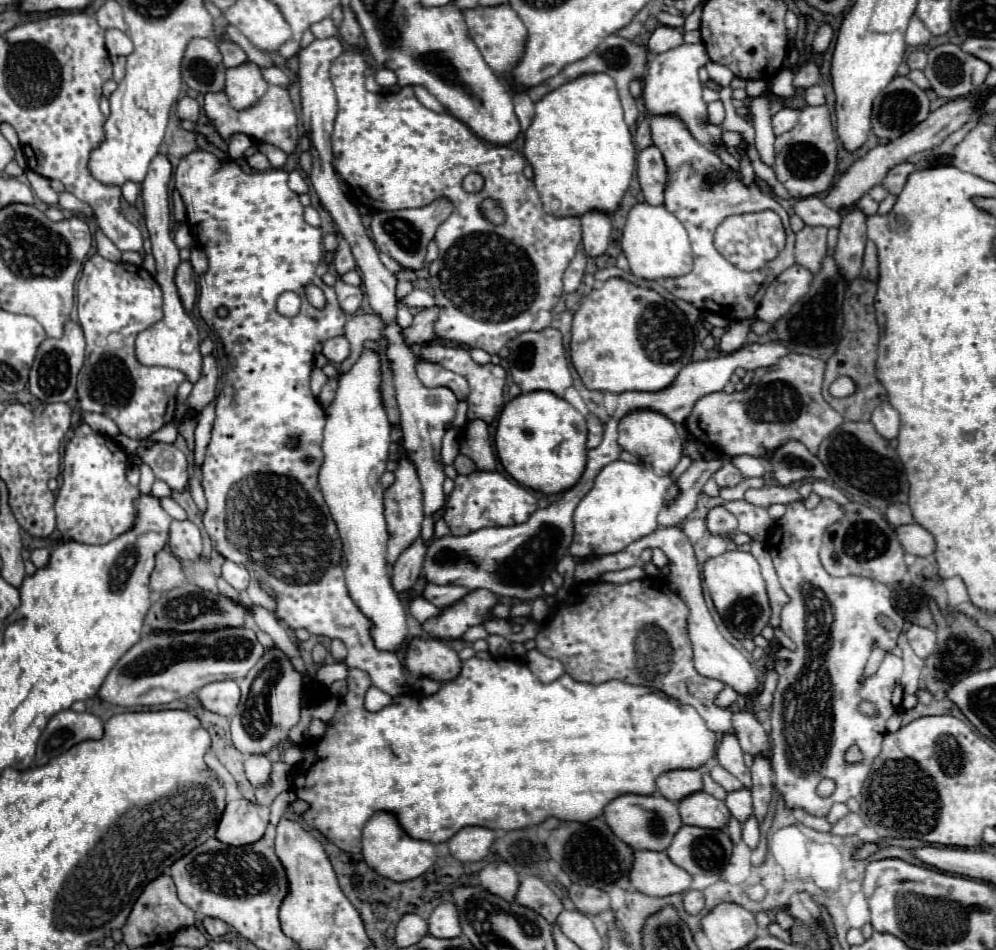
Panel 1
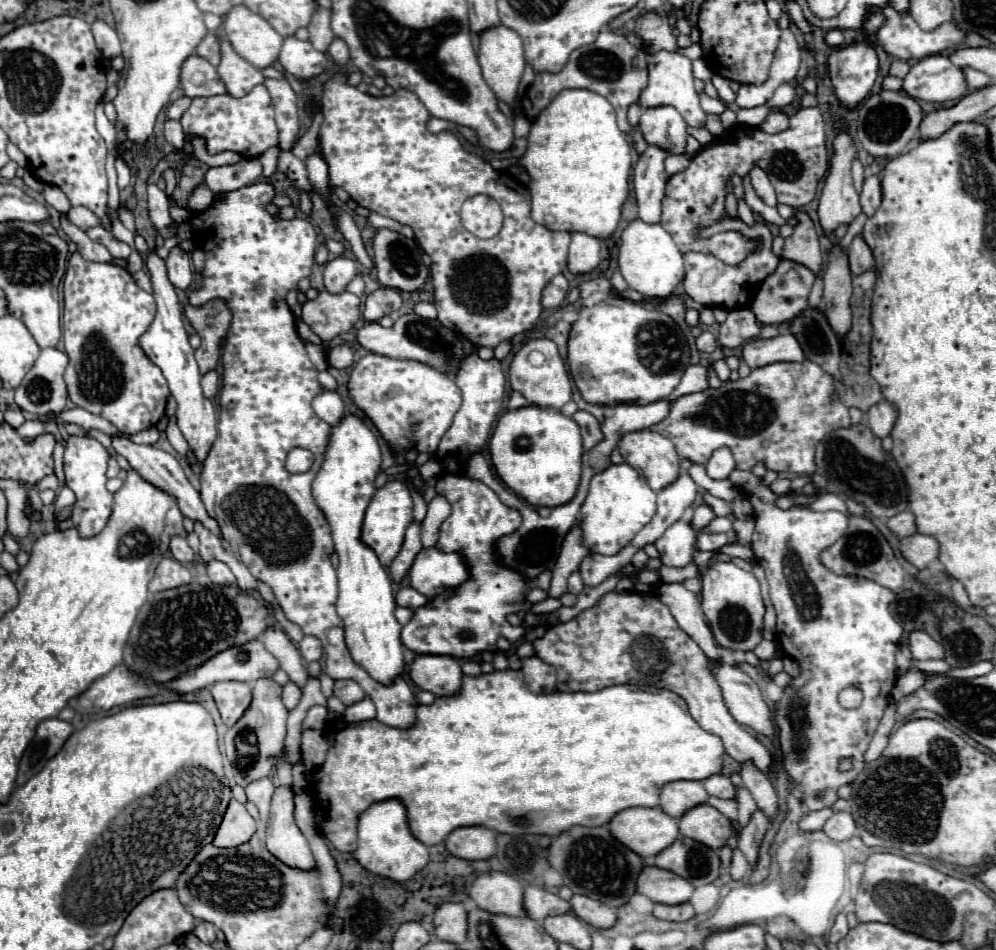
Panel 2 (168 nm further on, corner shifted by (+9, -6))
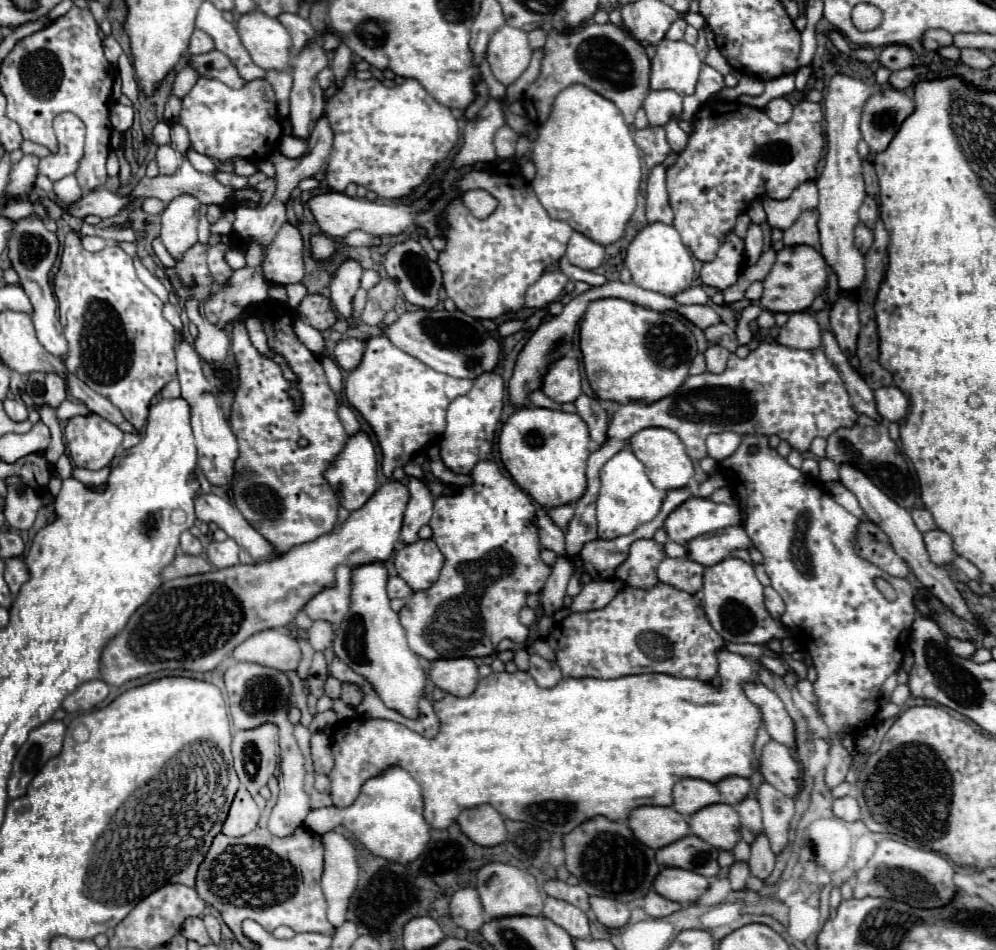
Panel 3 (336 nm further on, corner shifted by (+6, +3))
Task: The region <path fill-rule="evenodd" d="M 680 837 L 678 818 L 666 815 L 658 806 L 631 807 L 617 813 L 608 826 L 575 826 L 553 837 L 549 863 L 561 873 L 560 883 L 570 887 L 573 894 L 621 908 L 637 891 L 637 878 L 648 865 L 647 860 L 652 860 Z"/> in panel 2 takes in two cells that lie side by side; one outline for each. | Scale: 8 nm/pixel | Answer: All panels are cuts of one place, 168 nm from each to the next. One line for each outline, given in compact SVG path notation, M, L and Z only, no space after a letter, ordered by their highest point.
M658 806L625 809L617 813L608 826L620 843L647 860L681 837L678 818L666 815Z
M575 826L556 835L549 847L549 863L561 873L560 883L570 887L573 894L585 895L614 908L625 906L631 899L637 891L637 878L648 865L647 859L620 843L609 826Z

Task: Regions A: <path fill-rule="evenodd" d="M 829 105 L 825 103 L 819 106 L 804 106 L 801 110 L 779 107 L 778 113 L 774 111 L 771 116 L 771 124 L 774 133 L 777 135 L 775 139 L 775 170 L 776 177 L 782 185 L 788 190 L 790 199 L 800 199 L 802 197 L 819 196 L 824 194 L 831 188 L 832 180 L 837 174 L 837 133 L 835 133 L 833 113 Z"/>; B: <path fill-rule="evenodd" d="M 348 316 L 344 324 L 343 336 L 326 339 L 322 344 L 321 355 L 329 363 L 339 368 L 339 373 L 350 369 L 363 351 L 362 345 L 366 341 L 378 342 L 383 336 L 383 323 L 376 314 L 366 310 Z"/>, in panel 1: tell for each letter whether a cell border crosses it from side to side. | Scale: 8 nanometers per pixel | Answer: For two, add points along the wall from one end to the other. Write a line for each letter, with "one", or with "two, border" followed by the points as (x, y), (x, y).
A: two, border (799, 110), (795, 124), (777, 136)
B: two, border (343, 335), (348, 342), (349, 353), (338, 367)

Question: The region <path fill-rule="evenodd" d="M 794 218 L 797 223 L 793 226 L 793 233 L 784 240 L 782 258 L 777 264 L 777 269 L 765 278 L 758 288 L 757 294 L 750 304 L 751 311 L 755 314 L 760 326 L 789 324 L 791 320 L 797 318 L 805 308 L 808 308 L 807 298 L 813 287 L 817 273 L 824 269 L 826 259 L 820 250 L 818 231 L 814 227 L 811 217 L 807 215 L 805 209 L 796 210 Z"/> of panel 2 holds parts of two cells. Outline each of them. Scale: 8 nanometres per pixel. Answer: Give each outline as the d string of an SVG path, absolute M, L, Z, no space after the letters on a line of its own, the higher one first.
M805 209L796 210L794 214L797 223L792 227L792 235L784 240L782 258L801 263L819 274L824 269L826 259L820 250L818 231Z
M780 258L777 269L761 283L761 287L758 288L757 294L752 299L752 304L749 305L758 324L760 326L777 325L781 327L782 323L787 325L791 320L797 318L797 315L808 308L807 298L810 295L809 292L813 287L815 277L817 277L816 273L813 273L805 265L795 263L790 259Z

